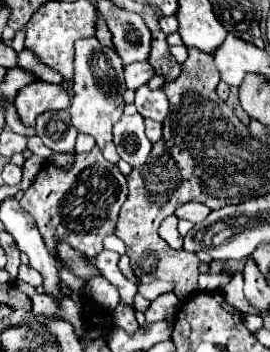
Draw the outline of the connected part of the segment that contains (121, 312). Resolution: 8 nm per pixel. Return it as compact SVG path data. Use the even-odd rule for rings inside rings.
M120 301L115 311L113 311L113 319L119 327L123 327L129 335L133 335L137 331L139 324L135 318L135 309L132 306Z

